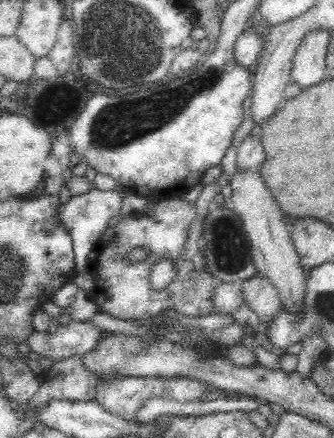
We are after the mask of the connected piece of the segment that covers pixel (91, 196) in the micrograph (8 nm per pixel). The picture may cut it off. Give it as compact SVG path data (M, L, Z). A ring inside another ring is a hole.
M94 186L88 192L79 195L72 195L68 202L62 204L56 212L56 217L60 219L62 227L71 236L73 243L74 277L87 273L87 262L91 259L96 245L107 228L110 226L112 218L120 213L122 196L127 192L124 187L116 187L114 190L99 190Z

